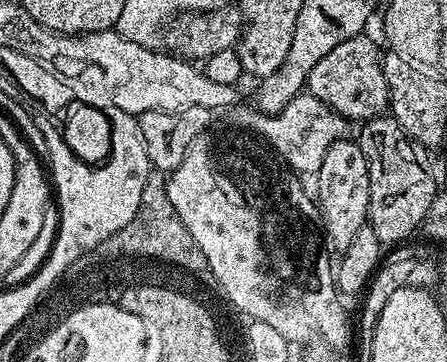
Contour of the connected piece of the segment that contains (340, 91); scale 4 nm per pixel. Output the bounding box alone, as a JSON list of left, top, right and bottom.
[307,34,389,124]

